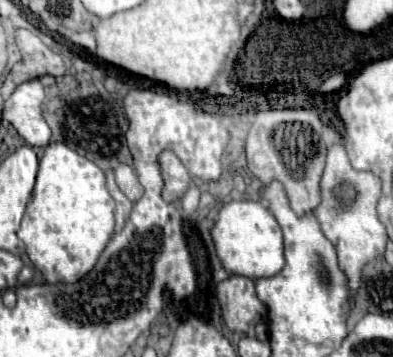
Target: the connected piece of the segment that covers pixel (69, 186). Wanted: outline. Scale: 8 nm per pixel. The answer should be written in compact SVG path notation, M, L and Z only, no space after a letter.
M57 141L49 143L39 161L37 183L31 201L27 203L21 227L17 231L19 239L25 243L27 257L39 269L41 279L45 283L77 283L97 263L101 251L105 249L107 241L113 235L113 227L115 227L115 201L105 187L103 171L87 157L81 157L73 149L69 149L65 143Z

